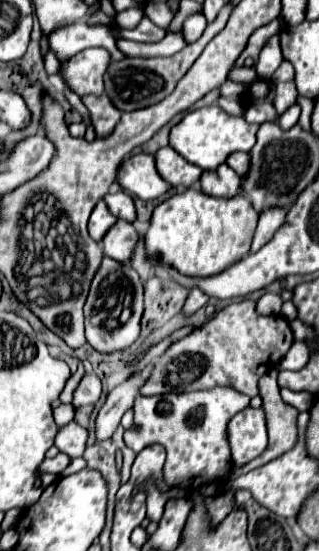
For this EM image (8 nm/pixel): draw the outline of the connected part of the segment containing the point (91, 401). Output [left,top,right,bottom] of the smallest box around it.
[73,375,101,407]

